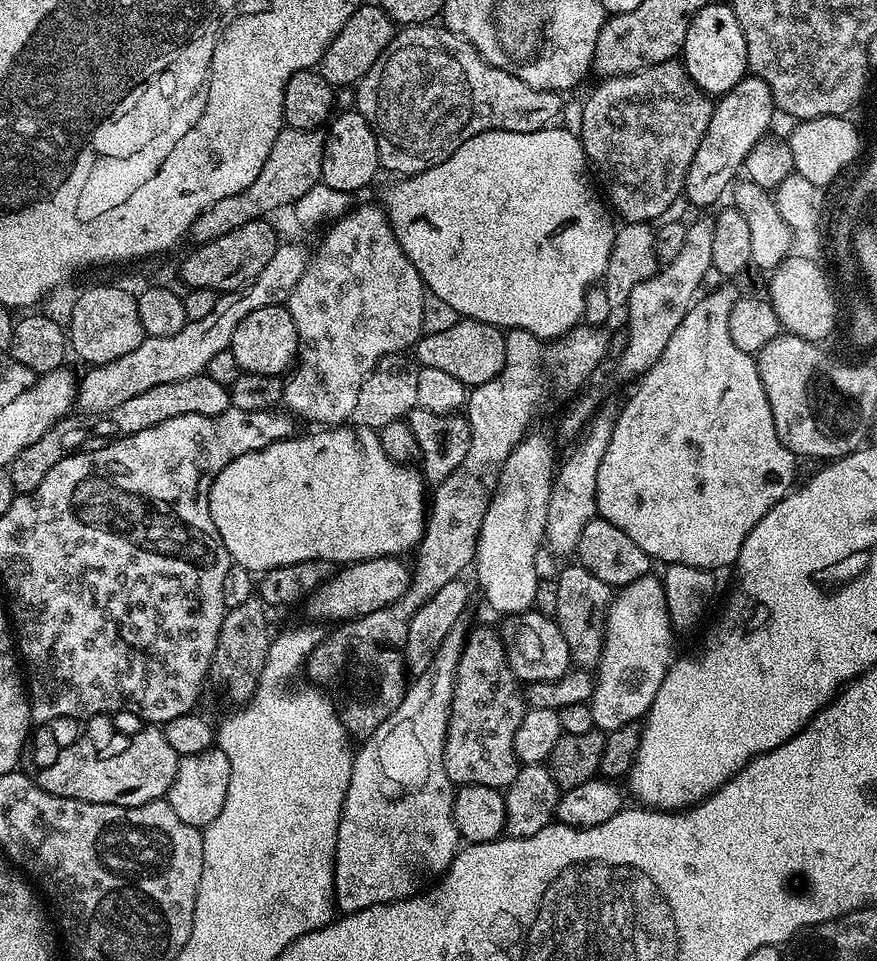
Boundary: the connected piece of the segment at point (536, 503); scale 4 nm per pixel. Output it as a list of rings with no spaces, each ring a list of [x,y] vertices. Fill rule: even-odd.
[[[533,431],[531,434],[521,440],[520,445],[510,454],[510,458],[506,458],[506,462],[502,466],[502,474],[498,478],[498,486],[496,492],[492,495],[490,506],[486,510],[486,518],[482,518],[482,530],[478,534],[478,542],[476,543],[476,558],[474,561],[474,572],[476,568],[476,580],[480,583],[480,588],[484,591],[484,600],[496,612],[504,612],[505,617],[518,616],[521,612],[527,612],[535,605],[536,602],[536,586],[538,579],[534,570],[534,558],[538,554],[538,550],[545,543],[544,531],[546,530],[546,506],[550,502],[550,490],[552,489],[552,477],[554,475],[554,463],[552,464],[552,444],[543,436],[542,433]]]

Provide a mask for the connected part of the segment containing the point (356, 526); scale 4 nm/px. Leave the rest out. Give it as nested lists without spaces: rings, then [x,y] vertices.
[[[332,426],[327,430],[316,430],[313,436],[297,434],[288,440],[279,440],[262,450],[254,450],[250,454],[242,454],[242,458],[234,458],[226,467],[211,477],[208,486],[208,511],[207,516],[214,518],[214,530],[222,538],[222,542],[228,551],[229,561],[233,565],[247,568],[252,574],[263,574],[272,568],[286,566],[303,560],[331,560],[333,565],[347,566],[355,564],[358,560],[369,560],[379,556],[399,557],[400,552],[411,553],[420,543],[424,535],[426,523],[426,481],[415,467],[398,464],[391,460],[382,450],[380,437],[371,428],[359,428],[356,426]]]

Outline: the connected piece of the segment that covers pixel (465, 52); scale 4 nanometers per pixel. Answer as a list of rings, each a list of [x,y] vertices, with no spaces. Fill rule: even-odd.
[[[435,23],[413,24],[404,26],[397,31],[395,38],[390,42],[390,46],[386,46],[386,50],[382,50],[382,54],[378,58],[378,62],[374,62],[374,66],[370,66],[367,74],[360,79],[360,83],[354,88],[354,108],[366,118],[366,122],[374,130],[376,141],[378,142],[378,154],[380,155],[380,167],[386,173],[400,172],[401,177],[416,176],[420,172],[425,172],[427,168],[438,166],[438,162],[446,162],[446,158],[450,158],[450,154],[454,150],[458,150],[458,146],[462,146],[462,142],[466,142],[470,138],[474,138],[483,132],[539,132],[542,128],[547,128],[553,123],[552,120],[560,112],[561,93],[549,92],[546,88],[531,88],[526,86],[526,82],[522,82],[518,78],[514,78],[514,74],[510,74],[501,68],[495,68],[493,64],[488,64],[477,53],[476,48],[469,40],[464,40],[460,36],[449,32],[447,27],[439,26],[435,28]]]

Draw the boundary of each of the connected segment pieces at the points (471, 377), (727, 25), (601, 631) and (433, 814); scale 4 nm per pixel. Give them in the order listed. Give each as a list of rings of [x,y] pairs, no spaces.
[[[467,318],[457,319],[450,330],[425,331],[414,345],[414,359],[420,368],[443,370],[458,378],[466,386],[490,382],[502,370],[506,362],[505,333],[493,324]]]
[[[709,2],[702,10],[698,10],[690,22],[690,30],[686,30],[682,63],[690,79],[712,98],[723,96],[744,79],[748,72],[746,38],[742,34],[742,26],[738,26],[731,3]]]
[[[568,563],[559,569],[555,579],[558,586],[558,610],[554,619],[562,630],[562,638],[566,638],[572,664],[592,670],[600,661],[600,651],[606,635],[606,613],[614,592],[606,582],[602,582],[602,578],[594,578],[594,574],[590,574],[590,570],[586,570],[580,563]]]
[[[464,622],[455,624],[450,630],[450,634],[446,634],[446,638],[442,638],[442,646],[438,646],[438,654],[434,654],[434,658],[430,661],[430,666],[426,670],[422,670],[422,674],[409,683],[407,690],[404,691],[404,701],[398,706],[398,710],[394,710],[389,716],[384,717],[384,721],[381,724],[377,724],[376,729],[369,732],[366,739],[361,743],[365,744],[361,746],[360,752],[358,748],[358,751],[355,753],[352,762],[352,773],[350,774],[350,786],[344,795],[344,805],[340,808],[340,821],[338,822],[338,834],[336,835],[336,865],[334,866],[334,886],[336,891],[334,893],[334,904],[341,913],[347,914],[358,910],[366,910],[375,904],[389,904],[395,900],[406,900],[410,896],[425,891],[429,885],[439,881],[440,877],[448,871],[448,867],[452,865],[452,860],[455,858],[456,853],[462,847],[460,829],[457,828],[456,819],[452,813],[454,785],[452,779],[446,774],[444,743],[448,733],[448,719],[452,709],[452,695],[454,694],[458,662],[462,658],[464,642],[470,631],[469,625],[466,626],[466,624]]]

